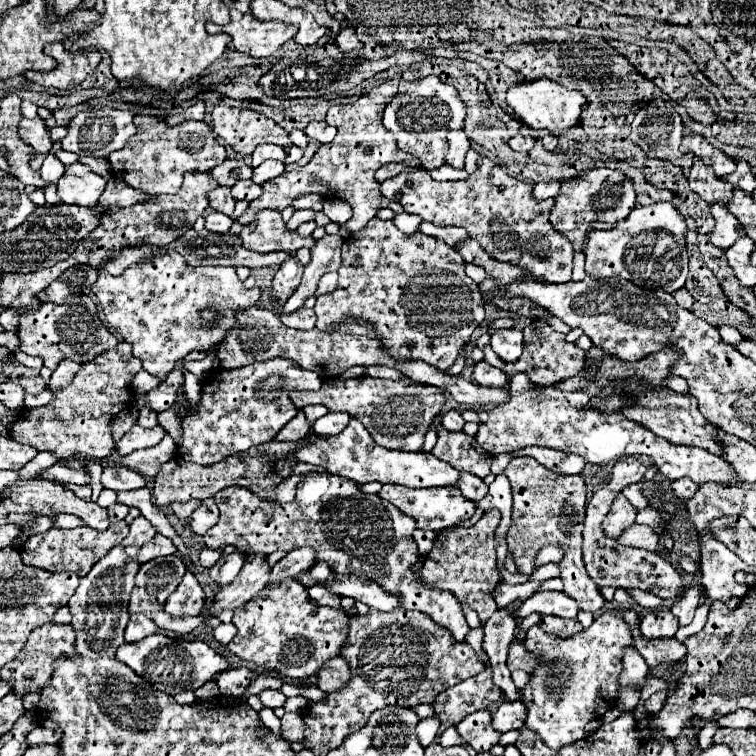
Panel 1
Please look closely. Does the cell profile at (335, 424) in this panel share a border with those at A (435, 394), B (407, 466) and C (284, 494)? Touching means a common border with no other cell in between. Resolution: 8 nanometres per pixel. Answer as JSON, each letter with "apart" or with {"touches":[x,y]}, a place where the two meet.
{"A":{"touches":[341,411]},"B":{"touches":[334,434]},"C":"apart"}

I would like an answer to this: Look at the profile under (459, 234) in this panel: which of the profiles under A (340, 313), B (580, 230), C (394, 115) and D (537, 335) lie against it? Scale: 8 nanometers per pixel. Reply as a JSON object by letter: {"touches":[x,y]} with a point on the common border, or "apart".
{"A":{"touches":[438,240]},"B":"apart","C":"apart","D":"apart"}

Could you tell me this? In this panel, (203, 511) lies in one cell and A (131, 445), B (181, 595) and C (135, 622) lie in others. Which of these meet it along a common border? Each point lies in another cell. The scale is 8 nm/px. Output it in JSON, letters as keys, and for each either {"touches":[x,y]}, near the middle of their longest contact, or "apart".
{"A":"apart","B":"apart","C":"apart"}

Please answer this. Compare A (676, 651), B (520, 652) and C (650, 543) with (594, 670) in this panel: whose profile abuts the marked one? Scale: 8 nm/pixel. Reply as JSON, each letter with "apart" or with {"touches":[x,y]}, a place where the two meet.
{"A":{"touches":[631,636]},"B":{"touches":[533,654]},"C":"apart"}

